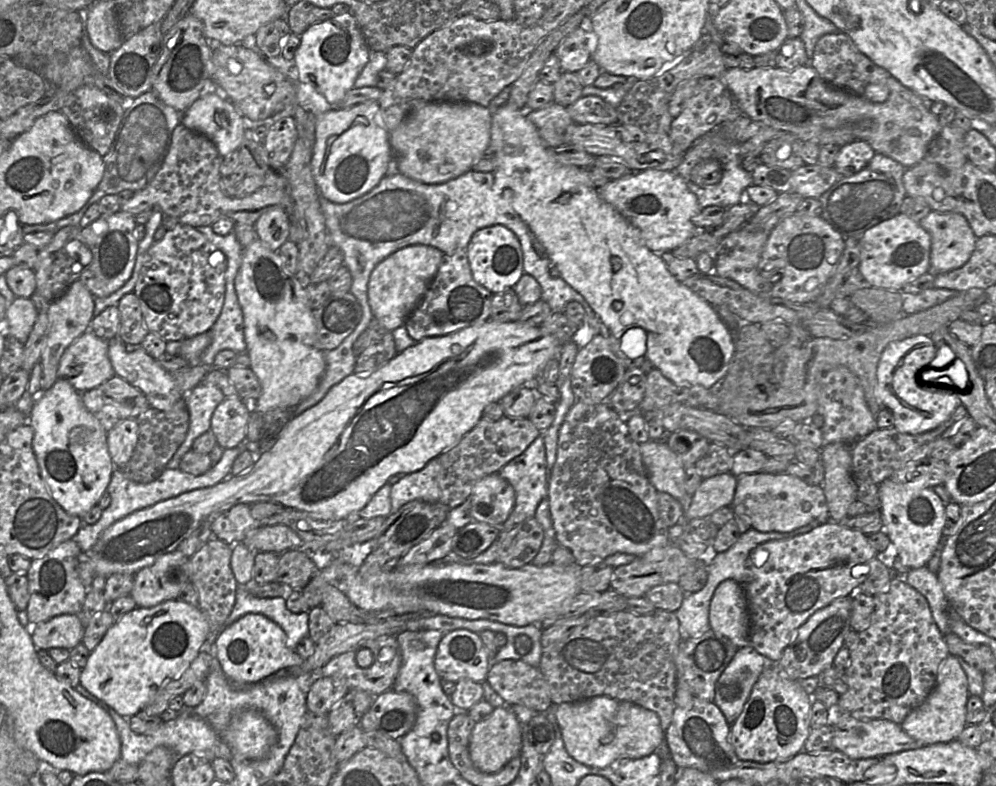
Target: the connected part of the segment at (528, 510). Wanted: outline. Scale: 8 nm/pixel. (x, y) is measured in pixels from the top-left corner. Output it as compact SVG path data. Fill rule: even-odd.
M541 434L517 457L505 464L498 474L507 480L515 490L515 504L507 518L500 526L500 532L507 532L515 525L533 518L539 503L548 495L548 471L546 468L544 439Z

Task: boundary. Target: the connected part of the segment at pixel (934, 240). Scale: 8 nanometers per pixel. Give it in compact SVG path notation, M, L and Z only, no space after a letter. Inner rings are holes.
M931 211L918 223L931 237L929 272L949 272L969 260L977 238L962 214Z

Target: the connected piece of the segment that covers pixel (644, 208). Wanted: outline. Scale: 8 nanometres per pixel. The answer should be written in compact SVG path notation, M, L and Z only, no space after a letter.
M648 169L632 171L619 179L610 180L597 188L597 193L641 232L652 252L662 256L681 246L695 234L697 227L692 223L692 218L702 209L687 183L675 171Z

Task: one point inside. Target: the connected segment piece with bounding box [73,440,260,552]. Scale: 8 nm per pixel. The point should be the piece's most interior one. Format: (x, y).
(127, 496)

